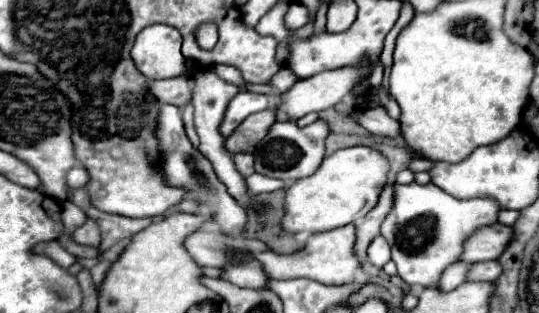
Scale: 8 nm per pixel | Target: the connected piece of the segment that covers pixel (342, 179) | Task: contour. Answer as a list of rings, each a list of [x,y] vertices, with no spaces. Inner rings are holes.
[[[352,146],[326,156],[322,166],[308,178],[296,180],[286,192],[286,216],[282,228],[290,234],[340,228],[366,216],[378,202],[386,184],[390,162],[370,146]]]

